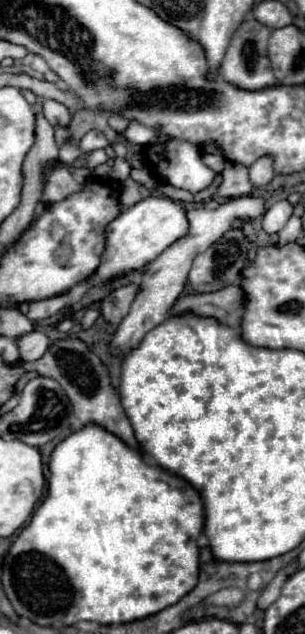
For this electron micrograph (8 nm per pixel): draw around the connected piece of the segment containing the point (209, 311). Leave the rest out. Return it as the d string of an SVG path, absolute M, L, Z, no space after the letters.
M223 287L223 291L213 291L207 295L185 295L179 297L171 309L171 315L183 315L183 311L195 311L195 315L219 319L219 323L239 329L243 291L235 287Z

